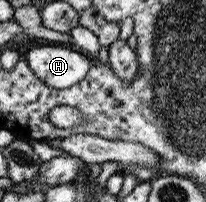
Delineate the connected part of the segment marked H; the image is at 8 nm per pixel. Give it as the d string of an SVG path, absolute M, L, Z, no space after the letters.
M48 44L33 45L25 53L29 70L51 89L67 89L83 79L93 63L74 47Z

